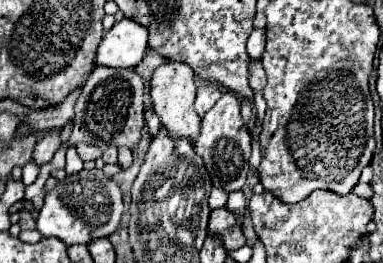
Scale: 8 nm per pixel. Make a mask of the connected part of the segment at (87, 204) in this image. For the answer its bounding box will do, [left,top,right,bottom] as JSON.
[36,169,124,245]

